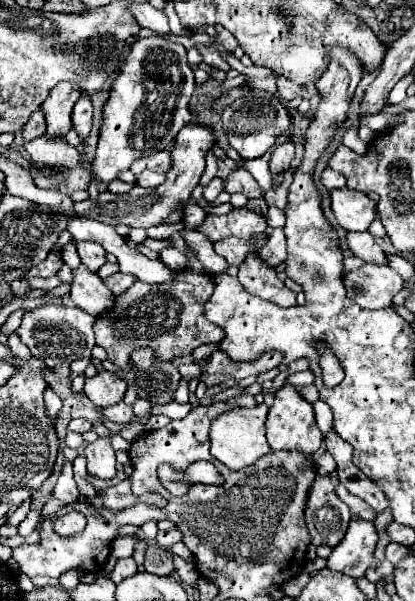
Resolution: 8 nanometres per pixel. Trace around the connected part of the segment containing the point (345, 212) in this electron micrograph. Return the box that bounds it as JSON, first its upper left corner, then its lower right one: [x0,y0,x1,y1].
[331,188,377,232]

